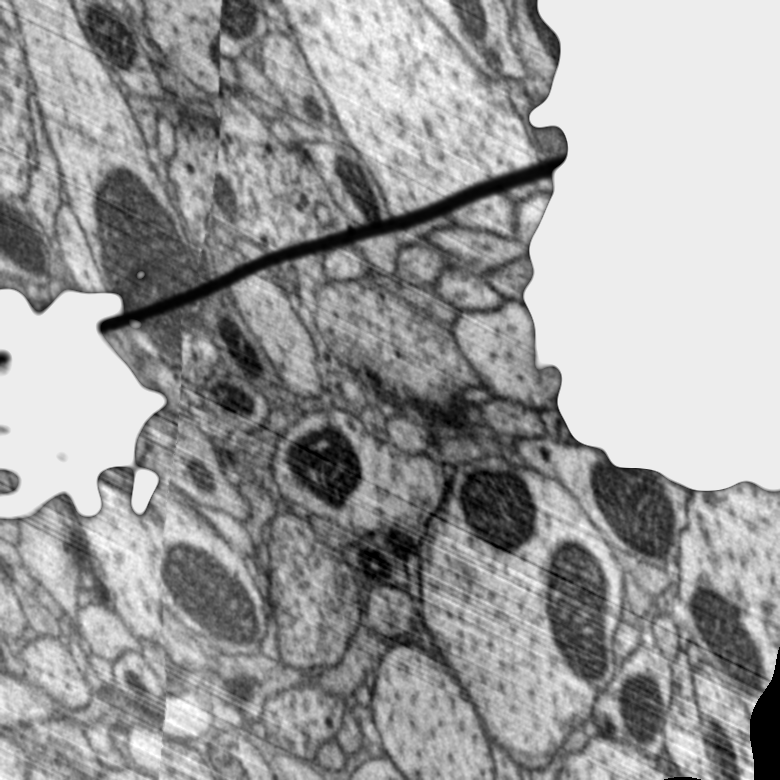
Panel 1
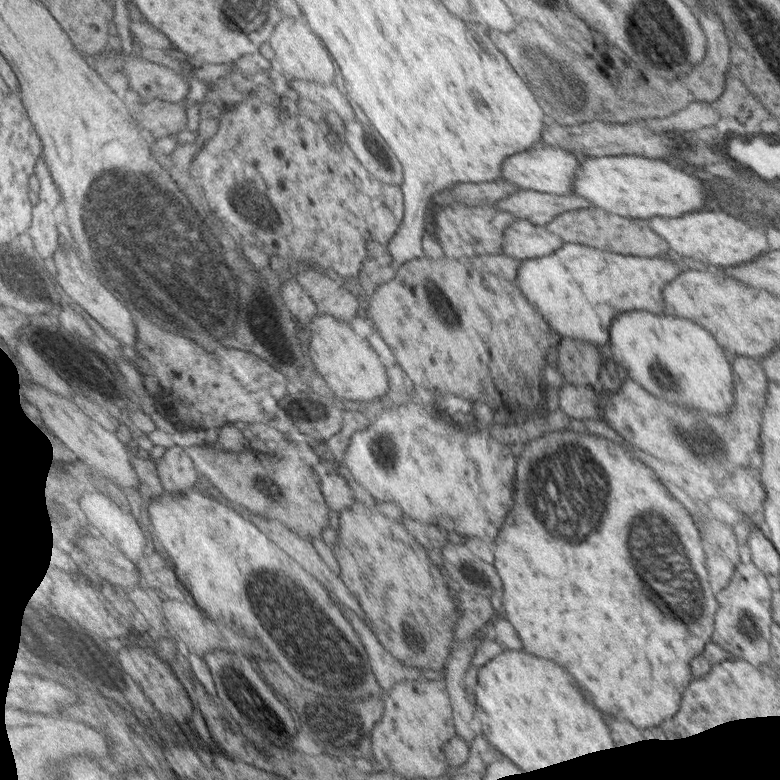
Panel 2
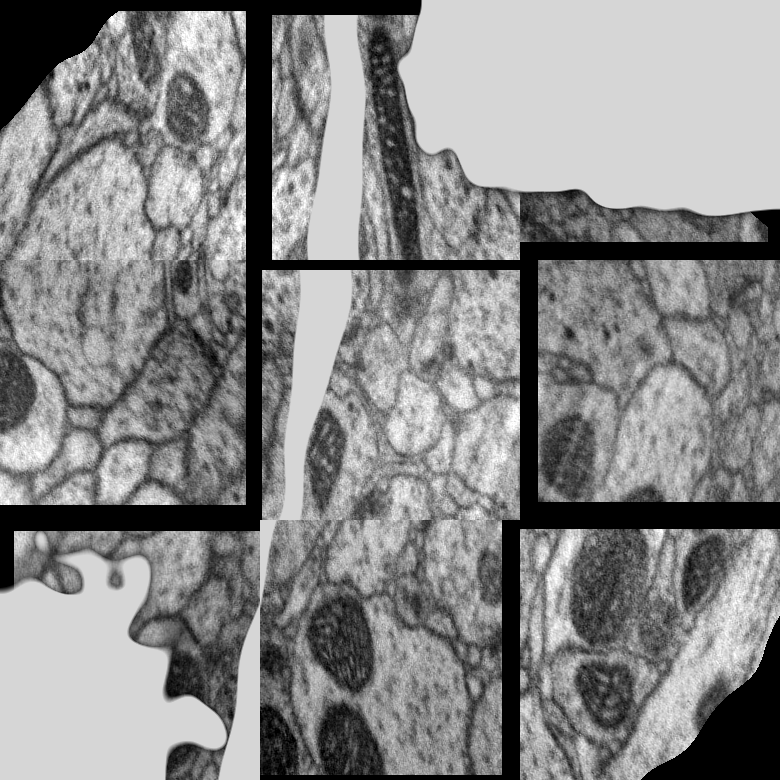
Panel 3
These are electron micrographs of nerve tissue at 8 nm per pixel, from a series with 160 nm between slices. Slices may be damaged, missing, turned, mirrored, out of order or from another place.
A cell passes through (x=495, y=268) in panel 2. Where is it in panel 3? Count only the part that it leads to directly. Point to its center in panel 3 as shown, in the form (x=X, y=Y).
(x=169, y=469)

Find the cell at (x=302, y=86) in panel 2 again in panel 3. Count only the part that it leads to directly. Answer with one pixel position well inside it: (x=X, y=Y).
(x=165, y=248)

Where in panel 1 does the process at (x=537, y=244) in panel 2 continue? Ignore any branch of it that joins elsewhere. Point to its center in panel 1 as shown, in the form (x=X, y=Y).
(x=466, y=291)

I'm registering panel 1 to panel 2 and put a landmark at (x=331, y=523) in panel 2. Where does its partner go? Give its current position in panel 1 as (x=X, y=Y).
(x=265, y=520)

